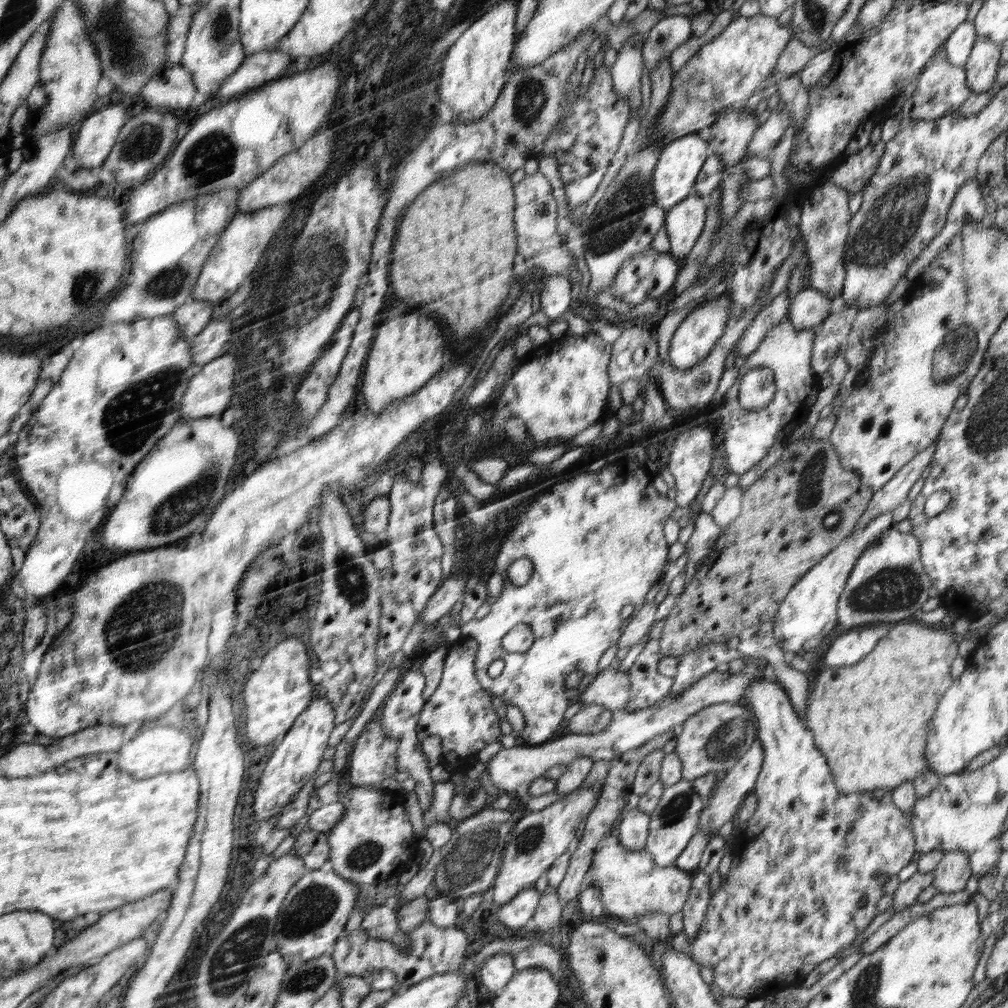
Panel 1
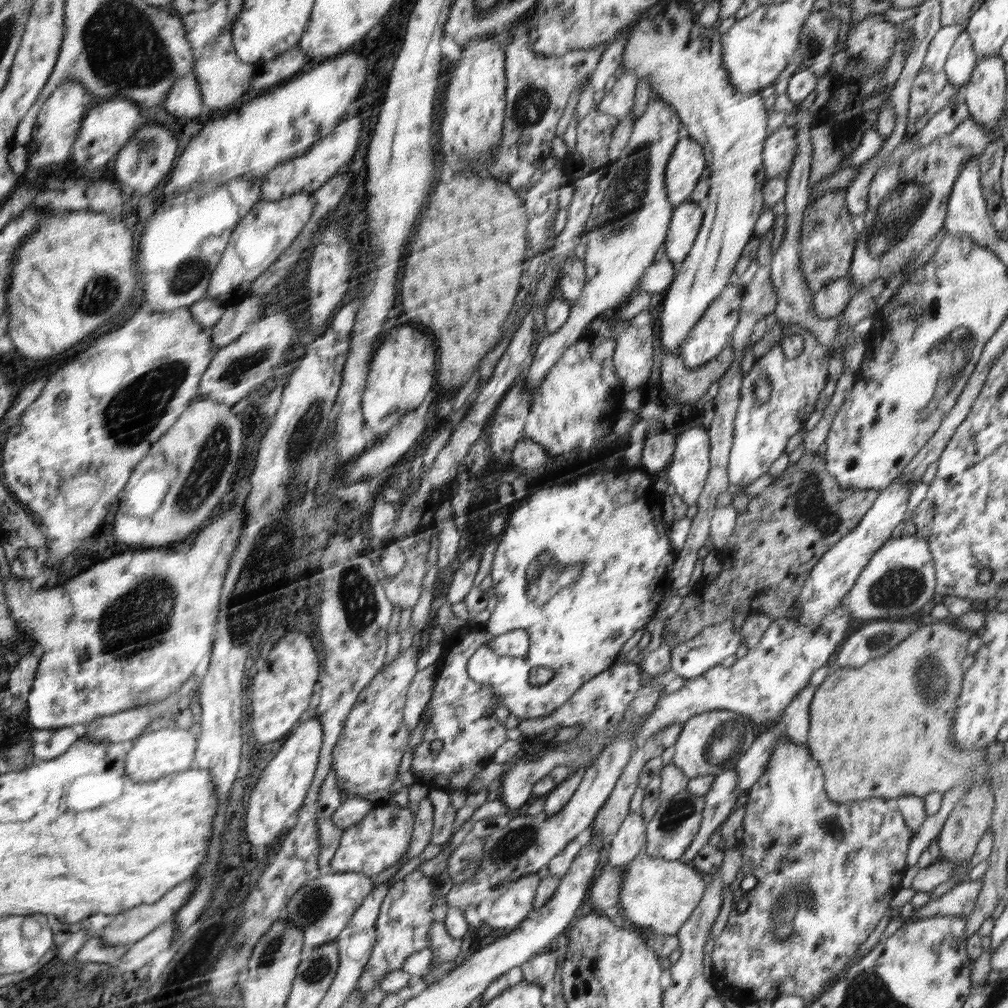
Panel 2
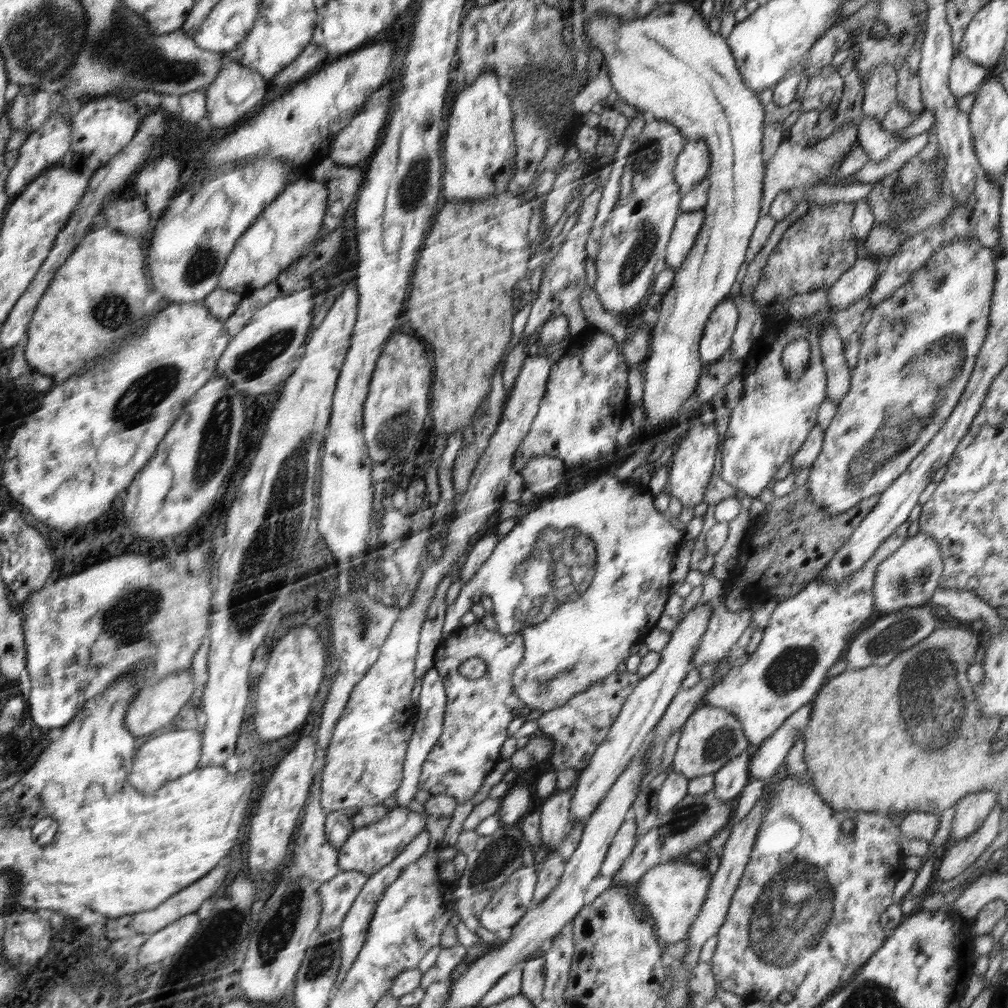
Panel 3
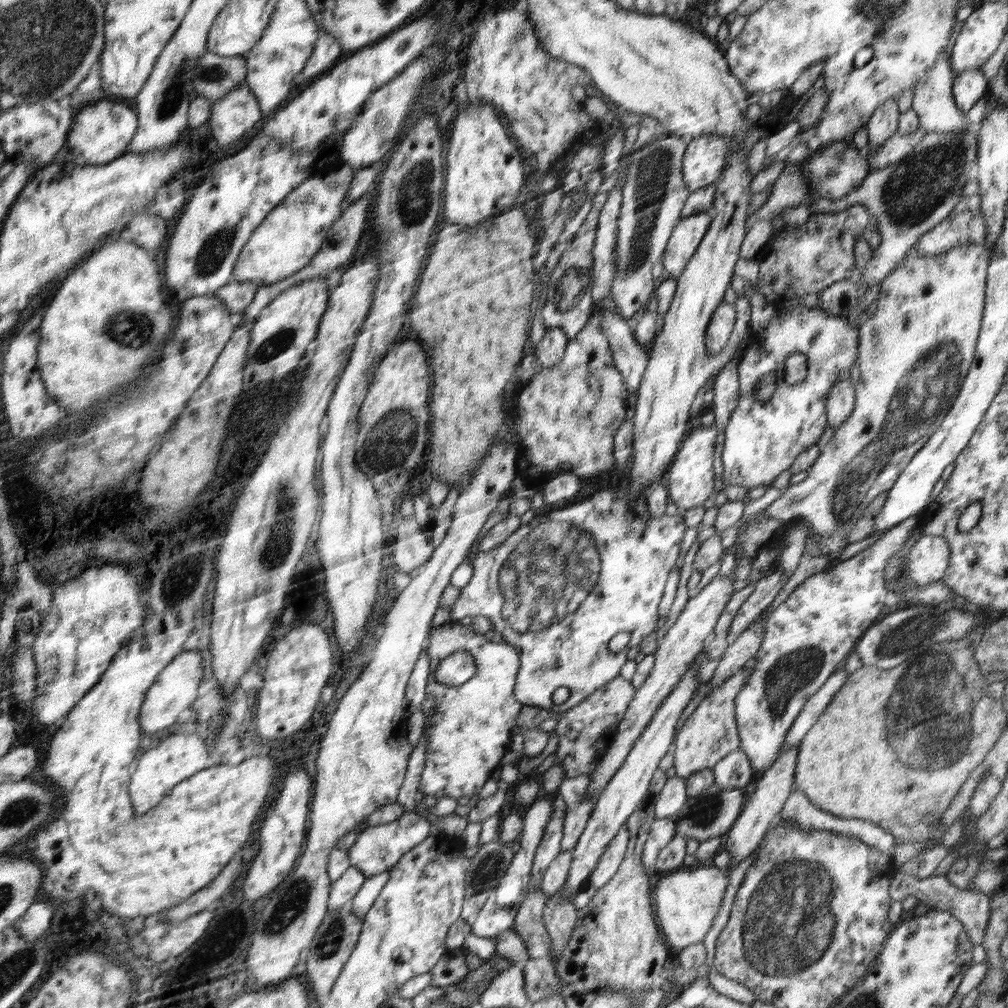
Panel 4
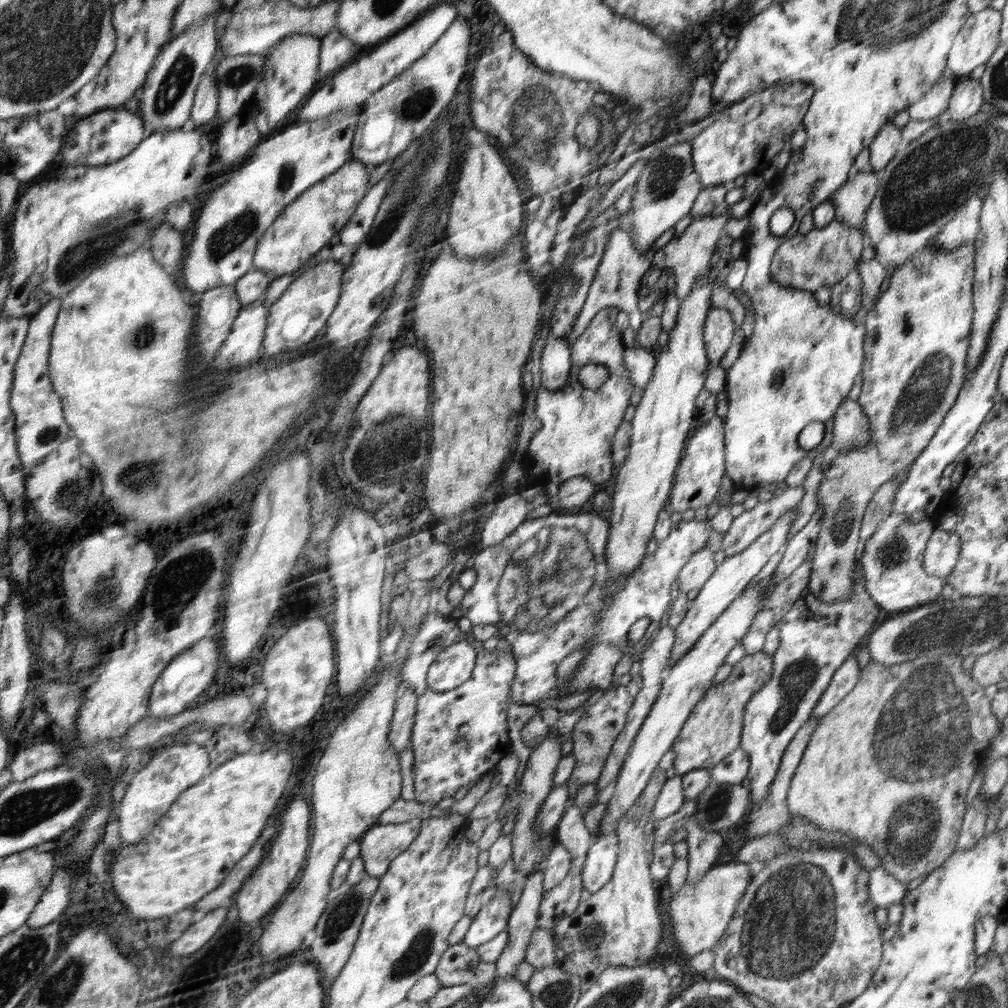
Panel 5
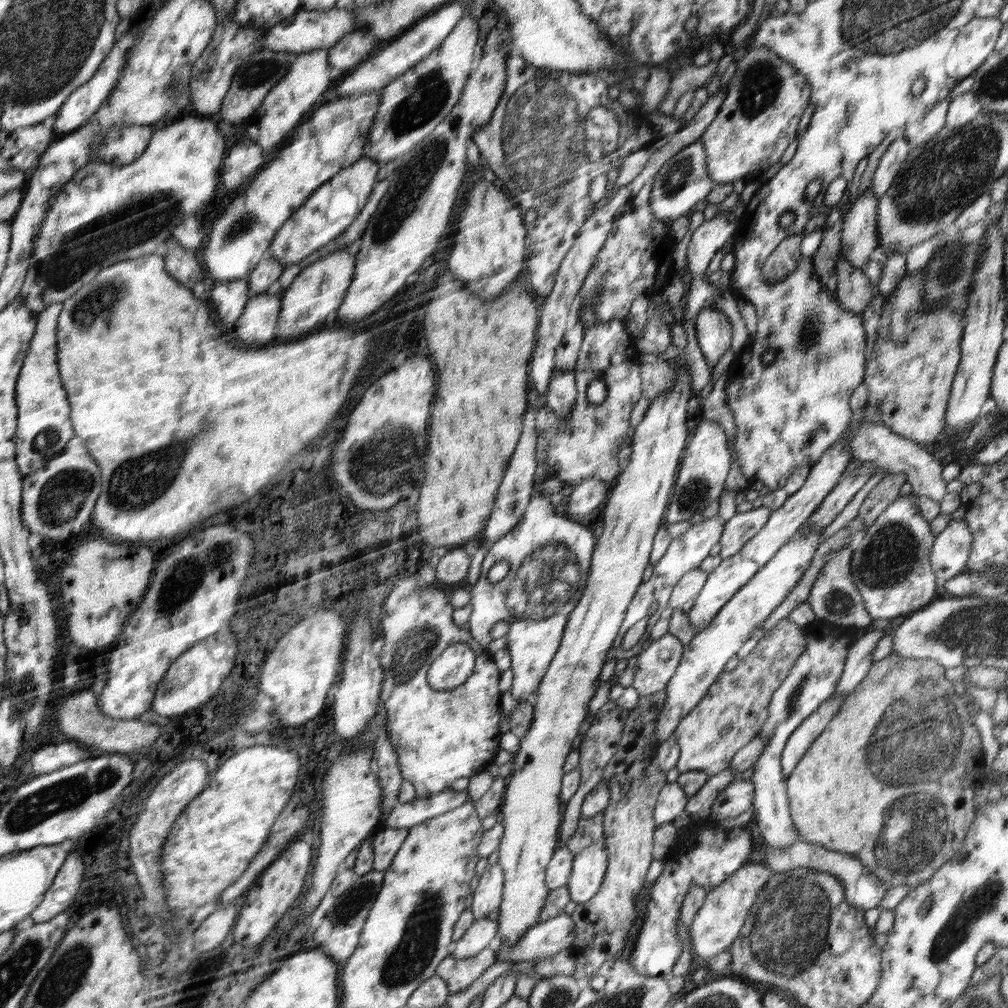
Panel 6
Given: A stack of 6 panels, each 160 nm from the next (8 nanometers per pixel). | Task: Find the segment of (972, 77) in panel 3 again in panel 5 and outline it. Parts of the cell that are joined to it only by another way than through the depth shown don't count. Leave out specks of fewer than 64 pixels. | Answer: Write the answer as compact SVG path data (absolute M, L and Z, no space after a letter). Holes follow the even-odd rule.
M968 76L958 79L942 120L966 120L979 113L983 104L983 91L979 80L970 79Z

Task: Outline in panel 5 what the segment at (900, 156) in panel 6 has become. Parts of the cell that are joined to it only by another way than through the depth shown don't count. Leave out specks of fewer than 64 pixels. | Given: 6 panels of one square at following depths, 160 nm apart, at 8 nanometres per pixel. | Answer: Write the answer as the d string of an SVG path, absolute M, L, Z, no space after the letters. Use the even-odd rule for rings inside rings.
M893 122L885 124L880 128L874 137L872 144L868 148L870 158L868 158L868 168L873 174L884 170L886 166L896 156L902 148L904 140L901 137L901 129L896 127Z

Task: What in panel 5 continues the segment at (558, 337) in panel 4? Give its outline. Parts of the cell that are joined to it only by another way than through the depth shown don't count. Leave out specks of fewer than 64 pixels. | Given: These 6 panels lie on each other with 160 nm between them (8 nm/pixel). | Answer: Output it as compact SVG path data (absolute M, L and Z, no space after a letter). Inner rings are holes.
M549 334L541 355L541 386L550 390L564 388L571 369L571 347L566 338Z

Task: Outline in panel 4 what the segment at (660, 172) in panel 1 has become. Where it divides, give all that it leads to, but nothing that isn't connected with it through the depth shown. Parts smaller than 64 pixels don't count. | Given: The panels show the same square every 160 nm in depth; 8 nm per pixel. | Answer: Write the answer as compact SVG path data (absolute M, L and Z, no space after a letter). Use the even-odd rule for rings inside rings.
M703 134L688 140L682 160L683 180L694 192L712 184L722 175L731 152L731 138Z

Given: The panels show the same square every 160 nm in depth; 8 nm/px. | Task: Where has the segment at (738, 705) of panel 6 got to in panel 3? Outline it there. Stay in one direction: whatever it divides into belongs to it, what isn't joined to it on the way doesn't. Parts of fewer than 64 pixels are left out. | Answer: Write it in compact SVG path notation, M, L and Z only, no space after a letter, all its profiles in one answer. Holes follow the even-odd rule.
M703 704L688 717L688 720L681 728L682 733L673 758L672 768L676 773L683 774L689 779L704 775L712 775L715 772L718 772L718 770L720 770L720 768L722 768L722 766L724 766L731 758L736 758L738 755L750 751L749 742L743 735L740 721L725 708L715 707L711 704ZM722 728L734 732L734 748L728 750L728 752L726 752L724 756L720 756L718 760L706 760L706 758L704 758L706 742L708 742L708 738L710 738L714 732L718 732L718 730L722 730Z

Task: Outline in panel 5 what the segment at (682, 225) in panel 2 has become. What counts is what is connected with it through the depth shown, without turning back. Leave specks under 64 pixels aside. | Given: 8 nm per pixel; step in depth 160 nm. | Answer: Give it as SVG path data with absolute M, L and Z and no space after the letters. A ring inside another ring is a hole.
M721 209L712 215L694 217L690 226L678 237L674 237L664 247L662 247L653 258L653 263L657 267L670 269L670 274L674 274L676 287L675 295L679 304L692 292L697 280L709 272L712 255L716 249L716 242L720 238L720 230L727 222L727 209Z

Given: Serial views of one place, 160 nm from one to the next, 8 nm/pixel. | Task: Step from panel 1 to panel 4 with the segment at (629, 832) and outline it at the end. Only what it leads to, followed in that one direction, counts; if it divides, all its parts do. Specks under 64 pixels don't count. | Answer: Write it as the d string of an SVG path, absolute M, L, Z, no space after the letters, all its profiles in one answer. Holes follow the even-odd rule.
M626 825L621 826L614 838L606 845L599 863L589 876L588 884L602 888L616 874L622 864L629 843L629 832Z

